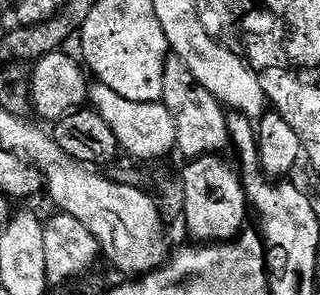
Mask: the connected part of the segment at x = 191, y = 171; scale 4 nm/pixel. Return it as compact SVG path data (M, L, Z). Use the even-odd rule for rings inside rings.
M222 155L196 157L180 174L184 189L184 209L181 220L186 221L186 229L194 240L191 242L225 243L235 240L247 228L248 202L245 187L242 185L242 174L233 164L230 166L226 159Z

